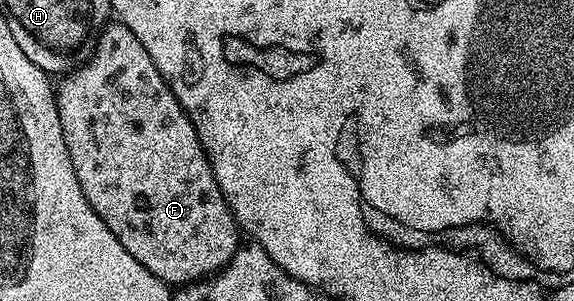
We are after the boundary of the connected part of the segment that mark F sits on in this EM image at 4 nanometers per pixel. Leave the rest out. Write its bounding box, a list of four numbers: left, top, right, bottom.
[55,21,241,285]

